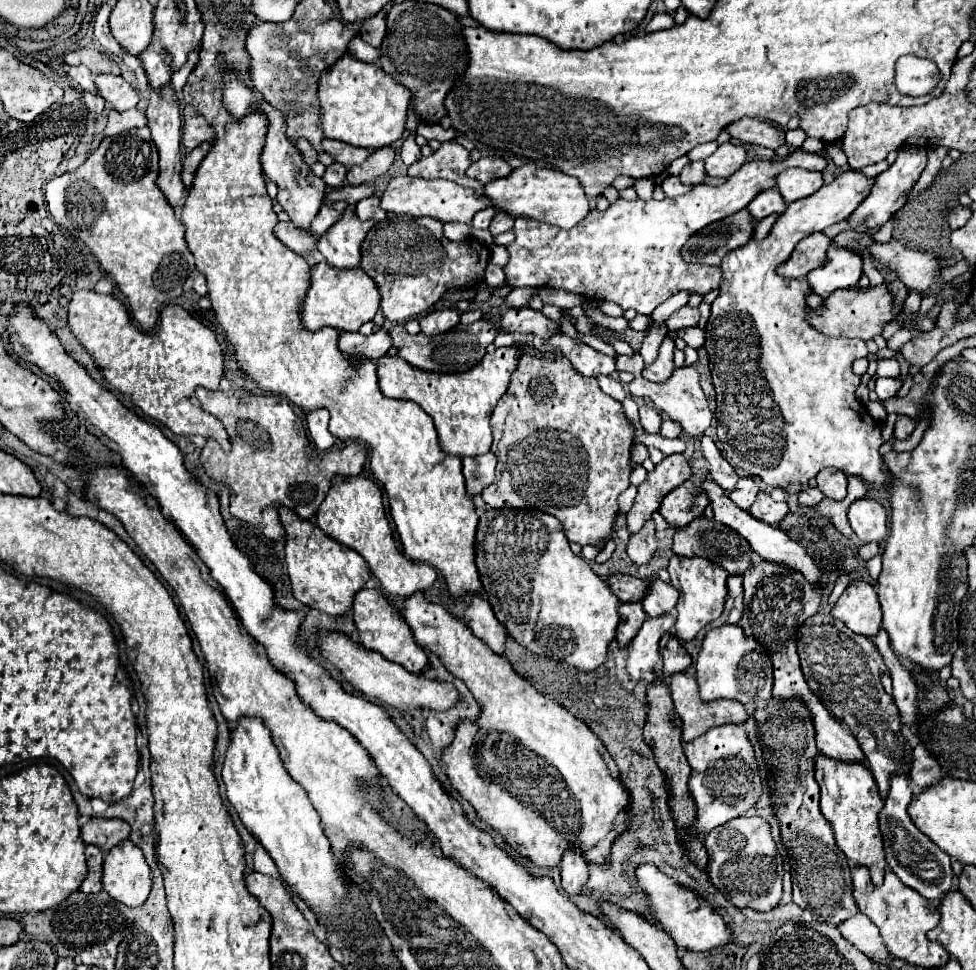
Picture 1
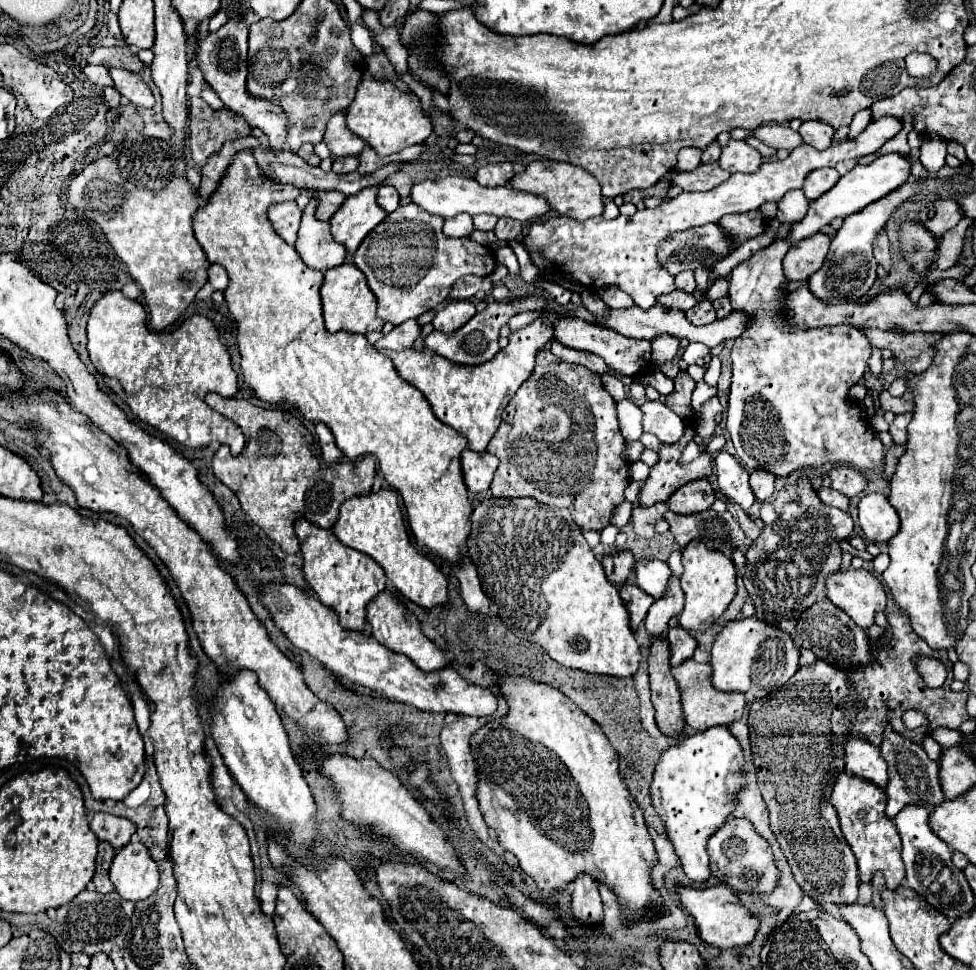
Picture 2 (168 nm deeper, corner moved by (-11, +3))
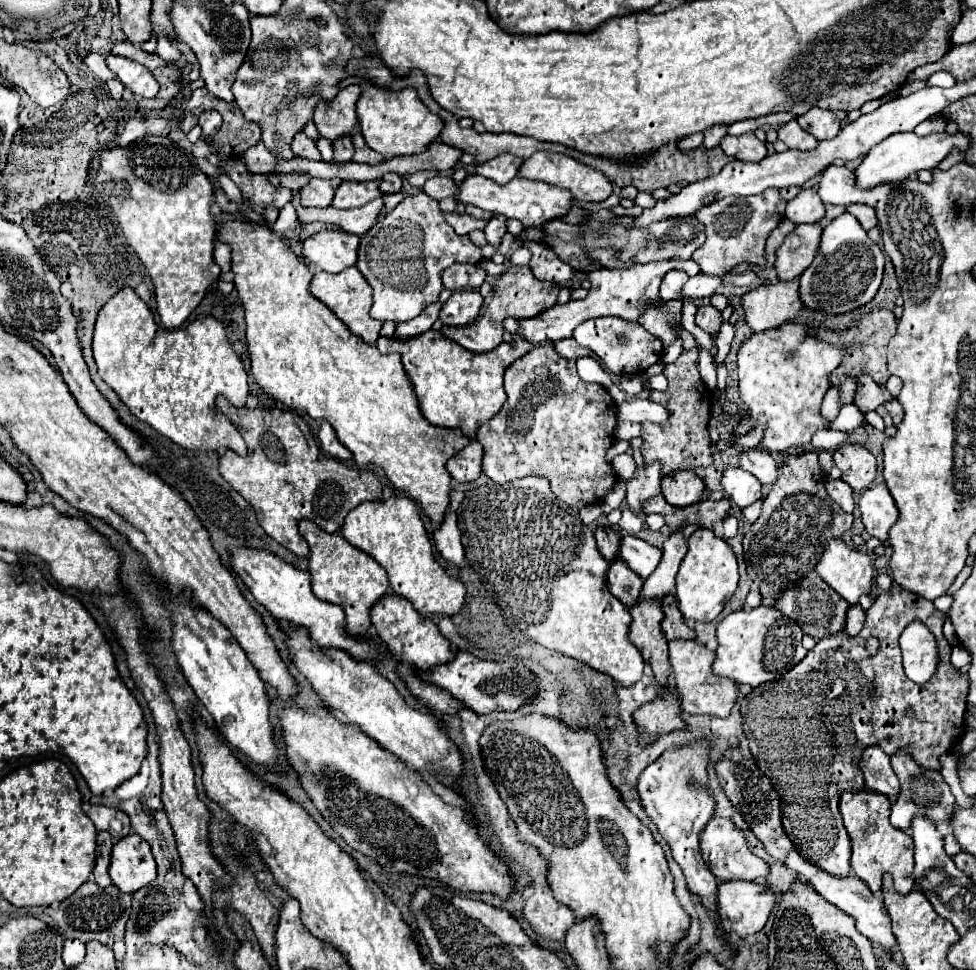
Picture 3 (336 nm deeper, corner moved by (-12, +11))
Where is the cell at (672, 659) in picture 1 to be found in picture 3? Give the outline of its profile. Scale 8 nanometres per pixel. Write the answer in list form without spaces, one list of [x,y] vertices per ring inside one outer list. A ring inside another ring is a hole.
[[[666,594],[662,598],[662,610],[664,610],[664,620],[662,620],[662,630],[666,634],[666,640],[694,640],[696,632],[686,624],[678,610],[678,602],[672,594]]]

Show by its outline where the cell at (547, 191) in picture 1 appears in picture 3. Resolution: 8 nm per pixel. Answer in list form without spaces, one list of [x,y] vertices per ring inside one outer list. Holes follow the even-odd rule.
[[[534,152],[530,158],[526,158],[520,166],[518,176],[528,178],[528,180],[540,180],[546,184],[554,184],[560,188],[566,188],[574,194],[576,200],[586,200],[586,202],[602,202],[606,200],[614,186],[612,182],[598,170],[574,160],[572,156],[564,156],[564,154],[554,154],[554,152]]]

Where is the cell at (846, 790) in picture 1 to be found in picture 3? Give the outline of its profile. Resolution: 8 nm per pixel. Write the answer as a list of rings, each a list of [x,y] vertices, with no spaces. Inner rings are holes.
[[[870,790],[844,792],[840,796],[840,812],[844,816],[844,826],[852,842],[850,866],[854,874],[862,878],[872,892],[878,892],[882,888],[884,874],[892,874],[894,888],[900,894],[910,894],[914,888],[914,844],[906,832],[896,830],[890,824],[890,802],[886,800],[886,796]]]

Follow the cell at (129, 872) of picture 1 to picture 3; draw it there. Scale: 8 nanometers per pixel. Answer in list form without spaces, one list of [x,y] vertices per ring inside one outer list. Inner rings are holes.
[[[128,834],[112,848],[110,858],[112,884],[122,892],[136,892],[156,878],[156,862],[150,846],[138,834]]]

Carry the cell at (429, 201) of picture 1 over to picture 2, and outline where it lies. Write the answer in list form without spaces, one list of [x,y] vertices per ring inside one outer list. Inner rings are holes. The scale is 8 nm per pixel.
[[[445,176],[445,178],[435,178],[435,180],[423,180],[417,182],[411,188],[411,202],[427,210],[429,214],[437,214],[441,218],[455,218],[461,212],[467,212],[471,216],[477,214],[495,214],[495,216],[507,216],[515,218],[519,222],[527,222],[535,216],[547,214],[549,204],[541,196],[533,196],[527,192],[517,192],[509,186],[499,186],[499,188],[485,188],[477,180],[469,176]]]

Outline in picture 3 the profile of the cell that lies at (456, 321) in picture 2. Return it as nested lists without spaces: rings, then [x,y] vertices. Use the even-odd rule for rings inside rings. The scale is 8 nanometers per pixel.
[[[478,290],[452,292],[448,302],[440,310],[440,320],[446,326],[464,326],[474,322],[482,306],[482,296]]]

